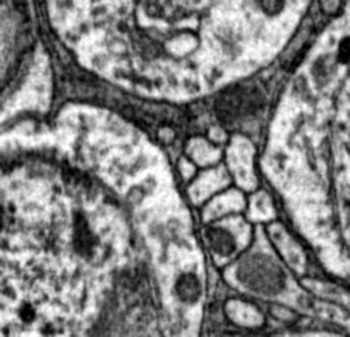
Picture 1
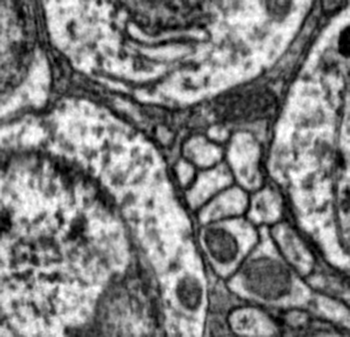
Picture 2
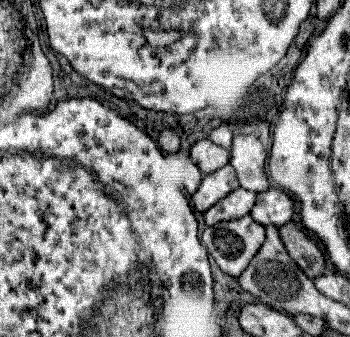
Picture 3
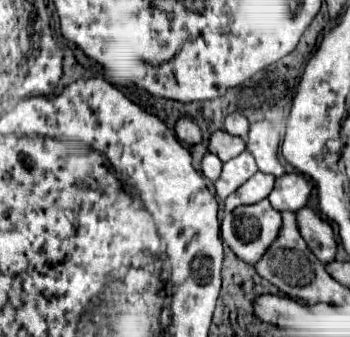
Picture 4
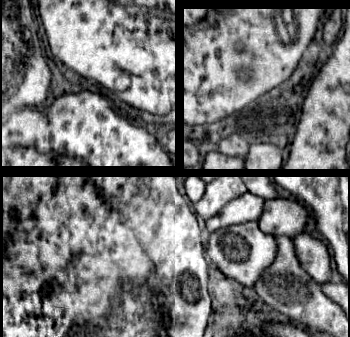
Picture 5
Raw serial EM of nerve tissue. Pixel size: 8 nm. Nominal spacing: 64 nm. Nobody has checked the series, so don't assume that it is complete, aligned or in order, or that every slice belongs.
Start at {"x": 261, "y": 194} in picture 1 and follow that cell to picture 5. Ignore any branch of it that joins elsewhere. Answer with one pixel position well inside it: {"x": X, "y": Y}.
{"x": 282, "y": 217}

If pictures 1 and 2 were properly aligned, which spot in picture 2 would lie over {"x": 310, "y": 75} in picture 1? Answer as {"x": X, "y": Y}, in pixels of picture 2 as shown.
{"x": 314, "y": 69}

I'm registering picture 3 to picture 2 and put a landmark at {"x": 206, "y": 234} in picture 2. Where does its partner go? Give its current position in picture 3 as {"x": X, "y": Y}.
{"x": 208, "y": 232}

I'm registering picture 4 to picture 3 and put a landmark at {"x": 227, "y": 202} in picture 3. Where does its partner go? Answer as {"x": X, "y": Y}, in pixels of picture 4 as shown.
{"x": 243, "y": 187}

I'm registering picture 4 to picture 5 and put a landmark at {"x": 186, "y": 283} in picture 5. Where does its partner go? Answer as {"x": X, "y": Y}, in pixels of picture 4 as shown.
{"x": 199, "y": 261}

